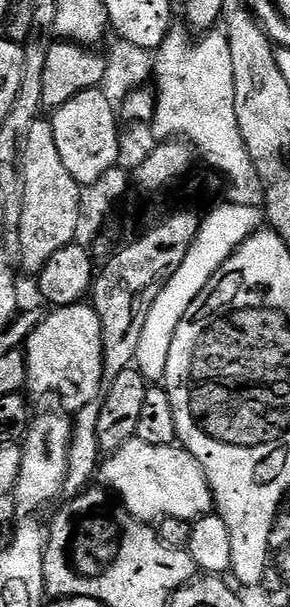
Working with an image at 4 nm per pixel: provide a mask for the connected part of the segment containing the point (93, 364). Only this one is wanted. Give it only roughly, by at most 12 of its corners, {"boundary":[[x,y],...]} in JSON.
{"boundary":[[92,304],[53,307],[27,338],[25,389],[75,415],[103,393]]}

